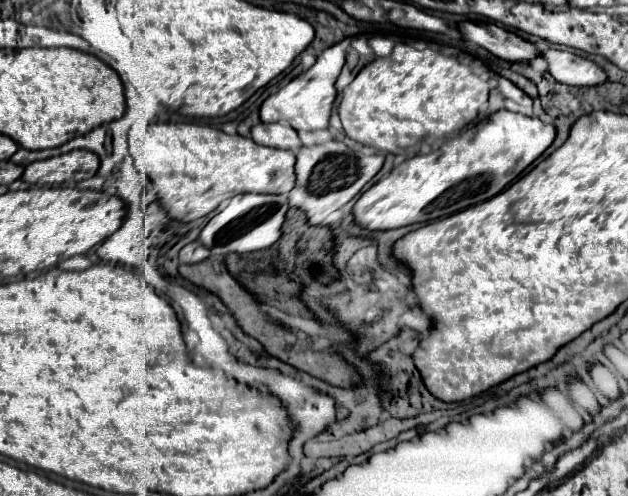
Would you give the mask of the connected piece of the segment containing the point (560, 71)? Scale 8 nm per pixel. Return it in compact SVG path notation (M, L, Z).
M545 50L543 58L549 62L551 76L567 86L599 86L607 80L603 68L595 62L571 52Z

